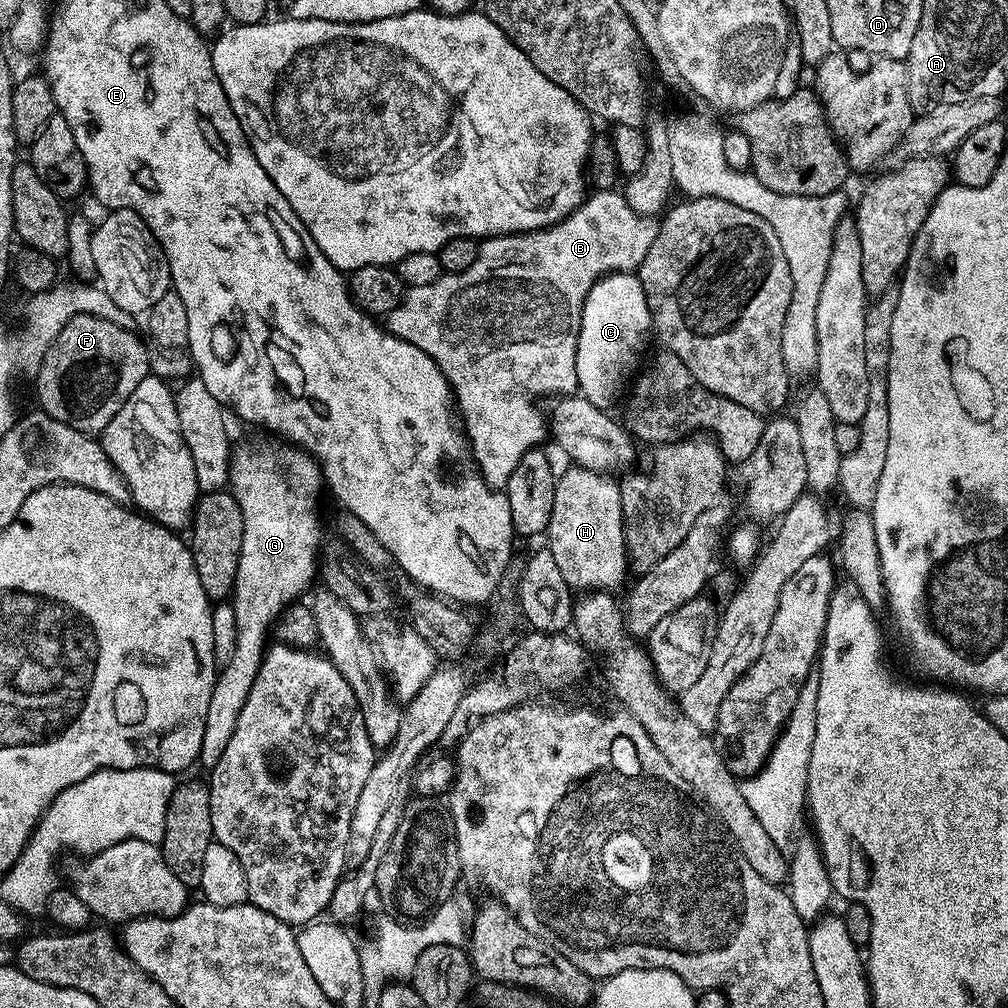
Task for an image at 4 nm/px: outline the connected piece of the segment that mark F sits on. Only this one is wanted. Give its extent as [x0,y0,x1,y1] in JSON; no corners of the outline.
[36,314,150,438]

